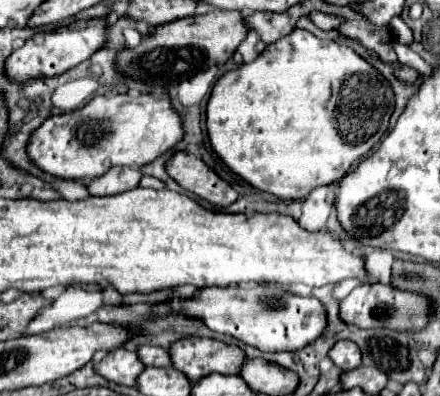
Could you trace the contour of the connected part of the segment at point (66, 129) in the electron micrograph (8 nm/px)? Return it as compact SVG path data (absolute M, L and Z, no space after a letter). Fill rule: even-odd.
M129 94L119 96L95 96L89 104L79 110L49 116L29 138L27 154L39 170L49 172L51 176L69 178L69 180L91 180L105 174L113 166L143 166L153 162L159 154L173 148L183 138L181 118L171 108L169 96L153 98L153 94L143 94L139 98L131 98Z

